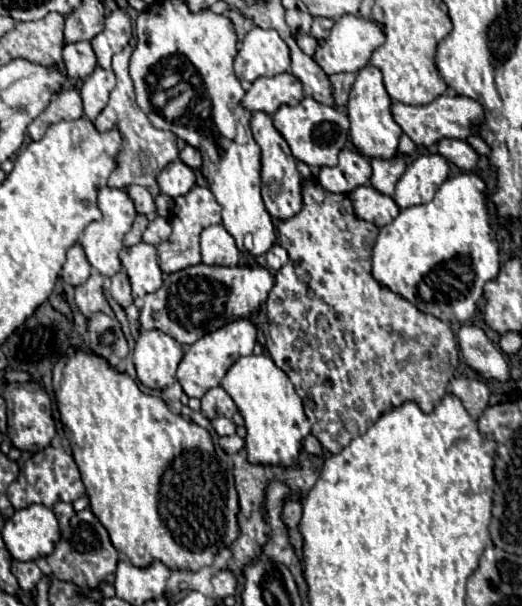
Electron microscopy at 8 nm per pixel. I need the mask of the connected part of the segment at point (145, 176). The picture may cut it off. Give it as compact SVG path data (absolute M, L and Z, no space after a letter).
M127 45L123 47L119 53L115 53L113 57L113 71L117 77L117 85L111 91L109 103L107 107L99 113L99 117L95 119L95 127L99 131L107 131L111 125L119 125L121 137L123 137L123 153L119 155L119 169L111 173L109 177L109 185L111 187L119 187L119 189L127 189L127 185L143 185L149 189L149 193L153 197L159 195L159 185L157 185L157 173L169 165L171 161L175 161L179 157L177 151L177 137L171 131L159 131L151 125L151 121L147 119L147 115L139 109L139 105L135 103L135 91L133 91L133 81L129 77L127 71L127 63L131 57L133 49Z

